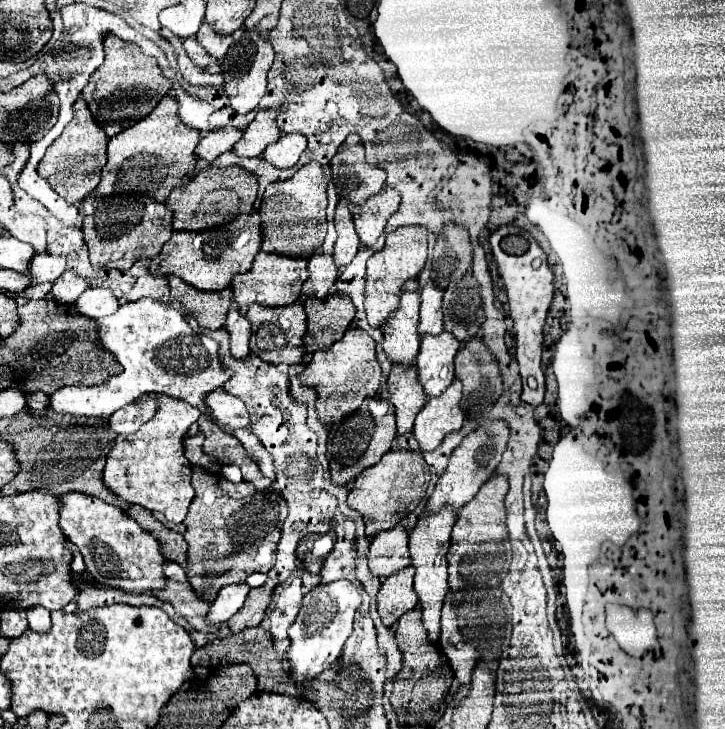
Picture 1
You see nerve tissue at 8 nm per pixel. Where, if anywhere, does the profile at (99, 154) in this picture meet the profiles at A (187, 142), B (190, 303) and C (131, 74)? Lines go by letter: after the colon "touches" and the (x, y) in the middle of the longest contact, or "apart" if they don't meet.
A: touches (103, 166)
B: apart
C: touches (93, 117)

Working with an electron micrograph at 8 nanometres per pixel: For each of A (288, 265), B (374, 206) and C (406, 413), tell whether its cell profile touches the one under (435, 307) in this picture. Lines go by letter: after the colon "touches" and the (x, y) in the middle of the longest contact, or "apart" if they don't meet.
A: apart
B: apart
C: apart

